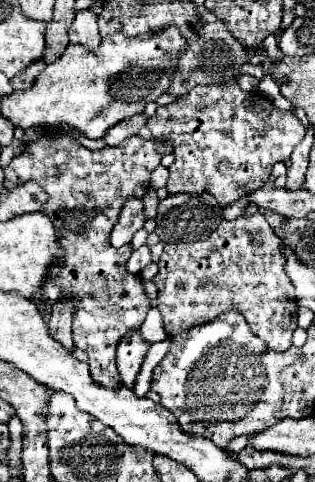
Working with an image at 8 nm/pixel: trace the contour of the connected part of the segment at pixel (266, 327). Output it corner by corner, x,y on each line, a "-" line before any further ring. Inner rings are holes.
255,213
253,217
237,217
233,221
221,219
219,227
205,241
167,243
159,259
159,273
153,279
153,283
159,287
157,309
163,315
165,331
169,335
179,335
191,327
213,321
233,307
245,317
251,331
271,349
287,351
291,347
291,335
297,329
297,301
293,295
293,283
289,277
285,277
285,259
281,257
279,249
281,239
273,233
261,213

